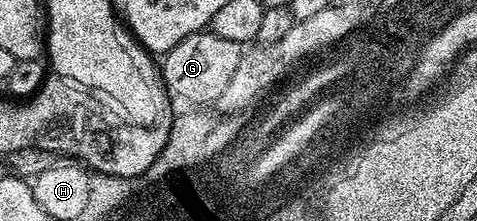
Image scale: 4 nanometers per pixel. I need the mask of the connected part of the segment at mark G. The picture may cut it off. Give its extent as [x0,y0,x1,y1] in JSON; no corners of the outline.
[162,33,245,107]

